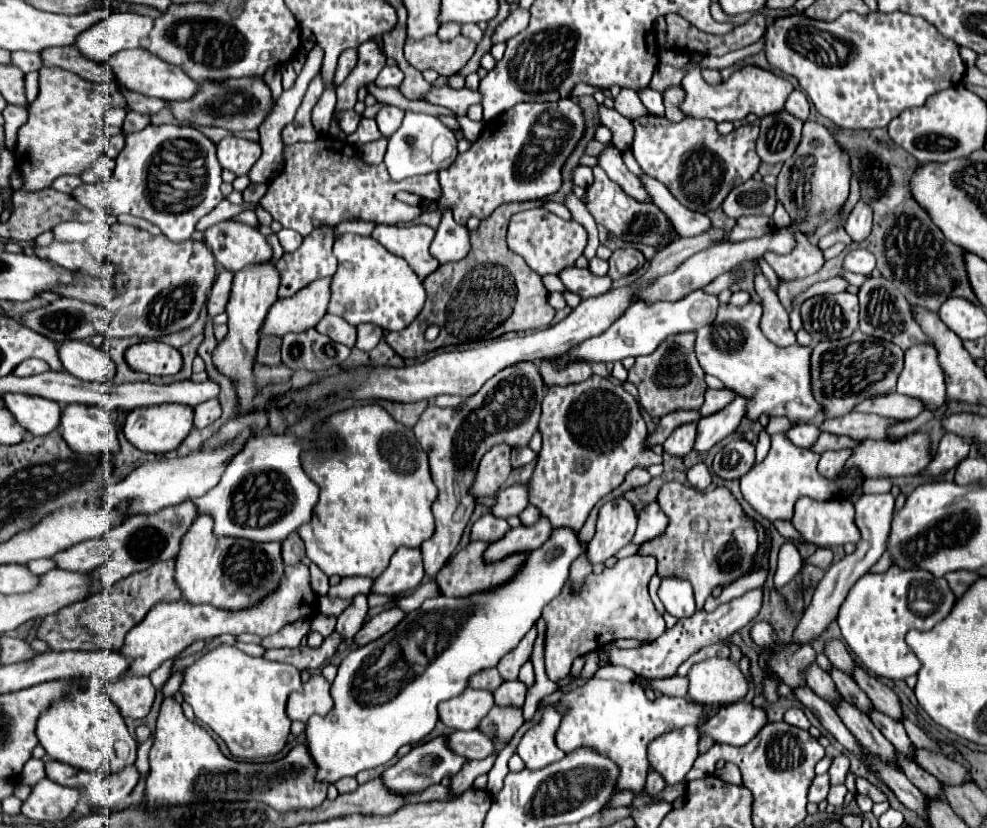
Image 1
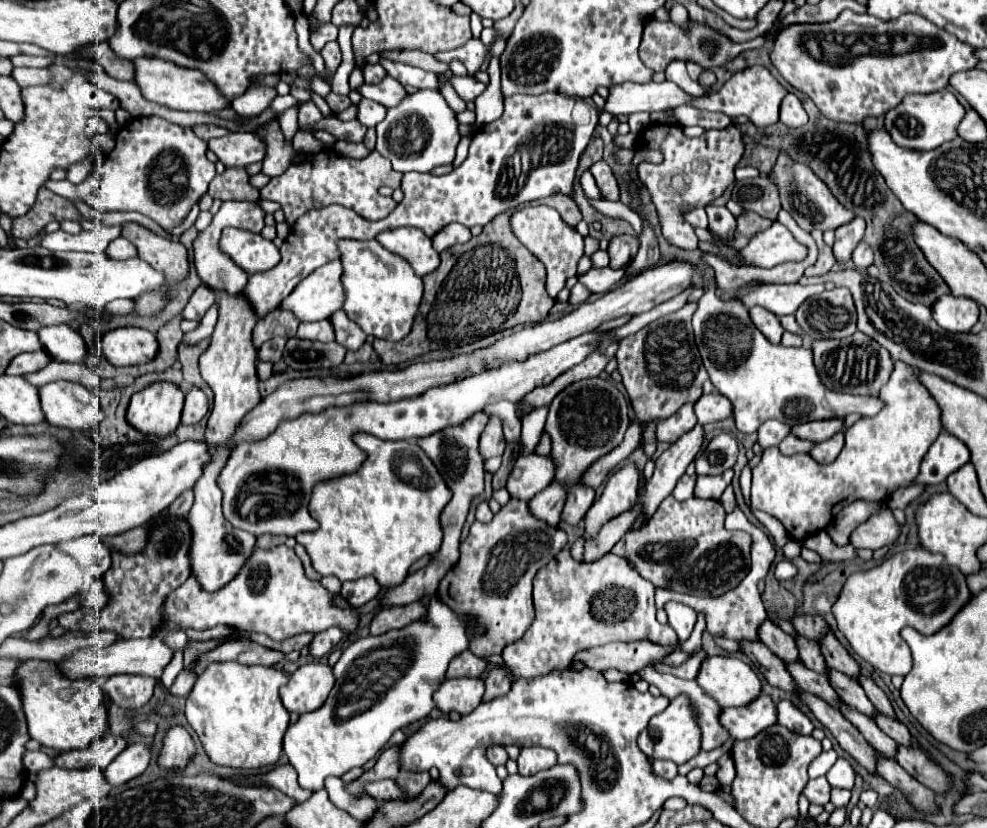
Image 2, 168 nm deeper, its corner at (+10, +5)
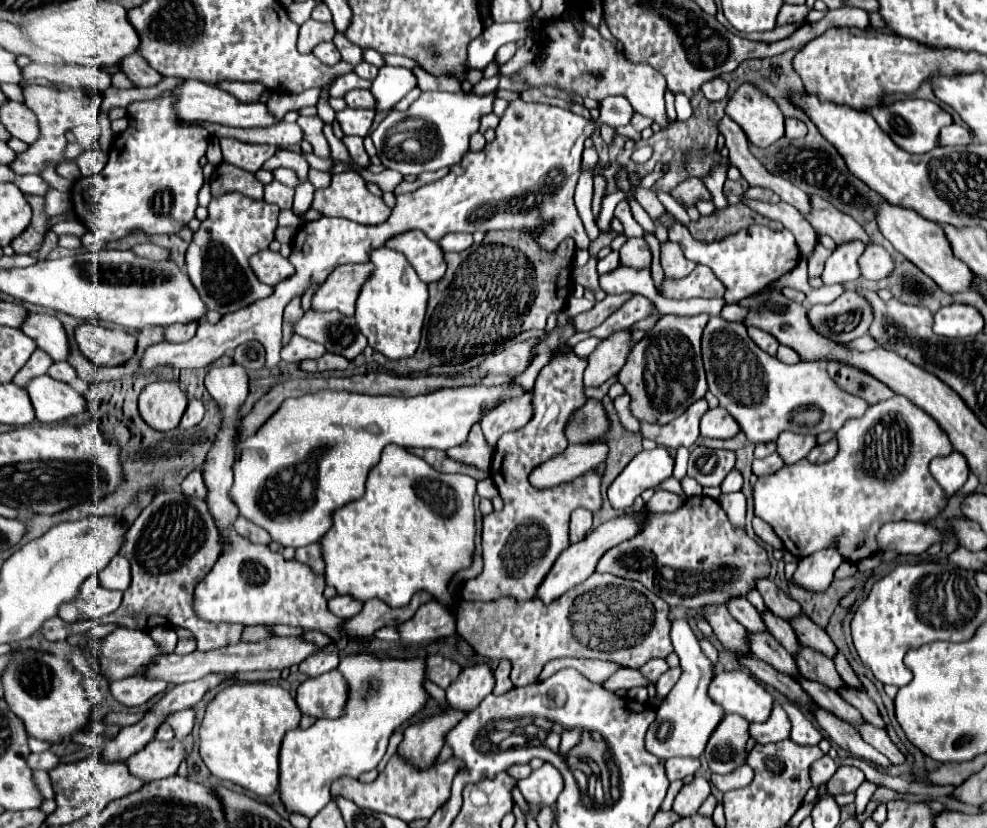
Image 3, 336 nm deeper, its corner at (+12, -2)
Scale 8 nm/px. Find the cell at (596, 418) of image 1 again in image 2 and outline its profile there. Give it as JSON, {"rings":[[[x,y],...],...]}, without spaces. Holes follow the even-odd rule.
{"rings":[[[592,377],[568,385],[560,391],[548,407],[548,417],[544,431],[550,435],[552,449],[550,459],[554,459],[554,479],[552,483],[568,483],[566,507],[562,509],[560,519],[568,525],[578,525],[588,507],[596,499],[596,491],[582,483],[582,475],[602,457],[618,447],[624,439],[624,433],[630,425],[628,419],[628,401],[620,389],[610,381]]]}

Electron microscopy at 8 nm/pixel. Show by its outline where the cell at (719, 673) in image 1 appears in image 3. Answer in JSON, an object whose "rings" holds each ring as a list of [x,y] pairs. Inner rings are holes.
{"rings":[[[718,672],[710,684],[710,696],[726,714],[738,714],[748,722],[766,722],[774,698],[748,672]]]}

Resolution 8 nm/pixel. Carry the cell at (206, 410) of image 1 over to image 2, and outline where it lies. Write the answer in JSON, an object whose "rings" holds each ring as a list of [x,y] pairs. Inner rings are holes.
{"rings":[[[192,387],[186,393],[186,403],[182,411],[182,425],[194,425],[208,413],[208,397],[202,389]]]}

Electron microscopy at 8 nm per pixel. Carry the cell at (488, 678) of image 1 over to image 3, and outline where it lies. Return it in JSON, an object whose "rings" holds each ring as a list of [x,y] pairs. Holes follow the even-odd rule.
{"rings":[[[430,654],[426,658],[426,678],[434,684],[438,684],[440,688],[448,688],[452,684],[452,680],[458,678],[462,666],[458,666],[454,660],[448,660],[444,656],[438,654]]]}

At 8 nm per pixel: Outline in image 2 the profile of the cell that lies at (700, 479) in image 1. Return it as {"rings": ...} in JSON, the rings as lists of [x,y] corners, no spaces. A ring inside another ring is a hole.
{"rings":[[[682,475],[672,491],[672,497],[678,501],[686,501],[694,497],[694,485],[696,485],[696,475]]]}

